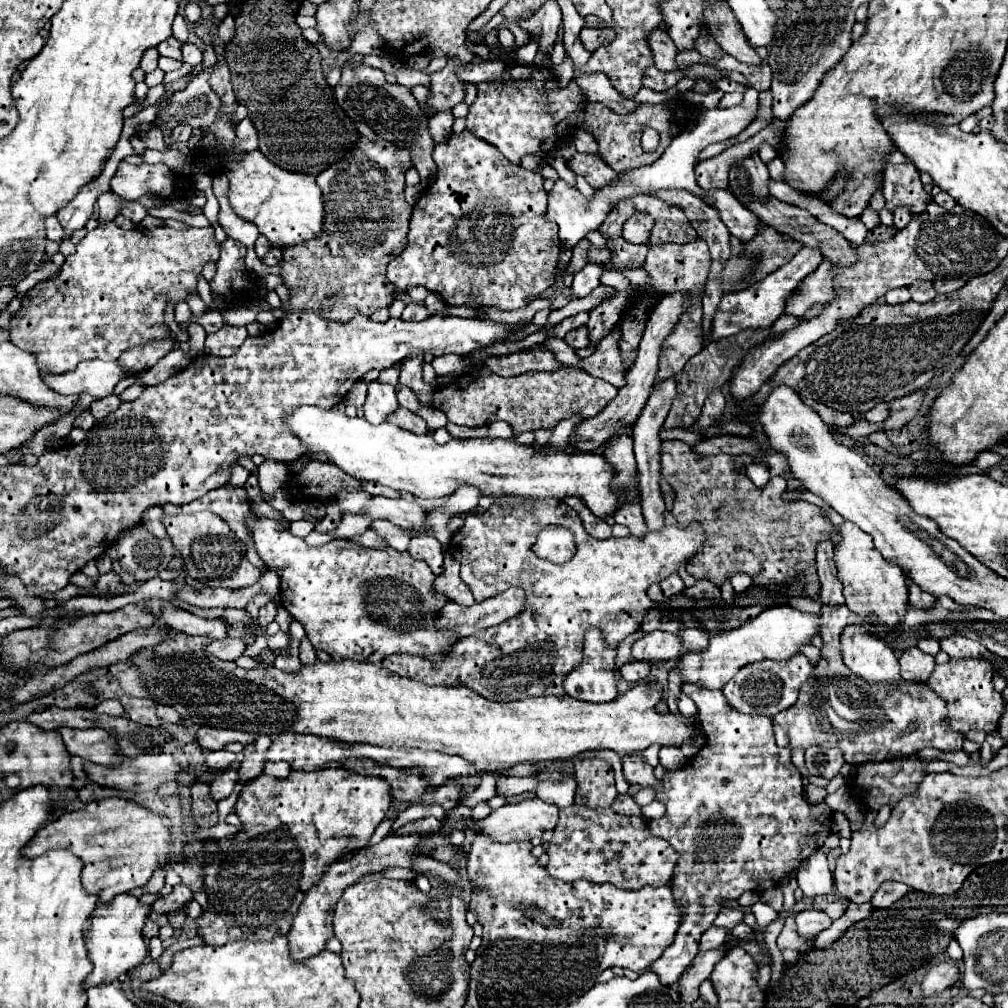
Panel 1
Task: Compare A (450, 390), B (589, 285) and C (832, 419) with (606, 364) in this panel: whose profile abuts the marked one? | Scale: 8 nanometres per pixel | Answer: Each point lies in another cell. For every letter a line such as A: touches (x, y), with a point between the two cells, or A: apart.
A: touches (598, 377)
B: apart
C: apart

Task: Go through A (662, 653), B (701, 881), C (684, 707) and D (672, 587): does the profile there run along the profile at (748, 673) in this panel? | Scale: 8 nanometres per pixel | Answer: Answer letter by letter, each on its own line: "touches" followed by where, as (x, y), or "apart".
A: apart
B: touches (739, 711)
C: apart
D: apart

